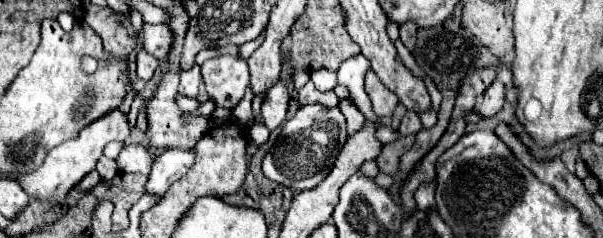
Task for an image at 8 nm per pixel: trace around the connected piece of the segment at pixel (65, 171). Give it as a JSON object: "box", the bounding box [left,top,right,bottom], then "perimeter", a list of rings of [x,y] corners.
{"box":[19,108,131,202],"perimeter":[[[119,108],[111,110],[109,114],[97,118],[95,122],[91,122],[89,126],[85,126],[75,138],[69,138],[65,142],[61,142],[59,146],[55,146],[43,160],[41,168],[37,168],[37,172],[29,174],[29,176],[21,176],[19,184],[33,196],[39,200],[53,200],[53,202],[63,202],[65,194],[69,188],[73,188],[85,174],[89,174],[91,170],[95,170],[95,162],[101,158],[103,148],[109,142],[121,142],[125,144],[131,138],[131,126],[129,126],[129,116],[125,112],[121,112]]]}

